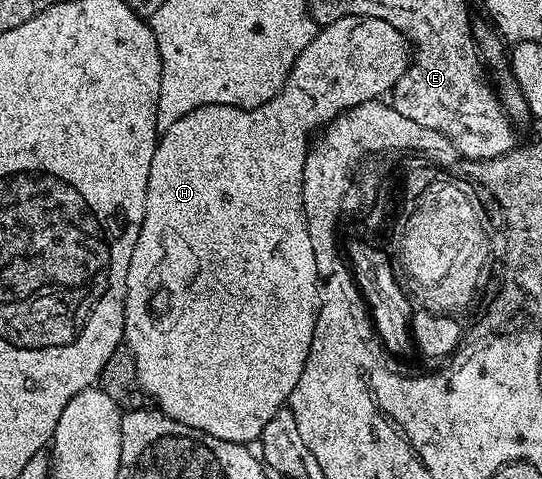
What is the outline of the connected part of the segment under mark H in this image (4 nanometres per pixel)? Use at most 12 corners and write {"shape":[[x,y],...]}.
{"shape":[[318,29],[281,91],[160,131],[123,342],[253,444],[311,352],[309,137],[411,43]]}

